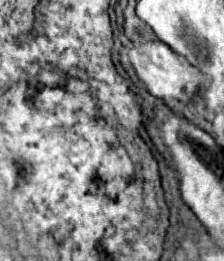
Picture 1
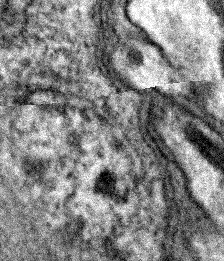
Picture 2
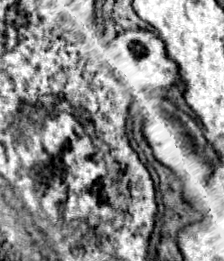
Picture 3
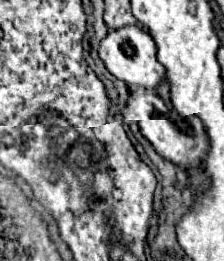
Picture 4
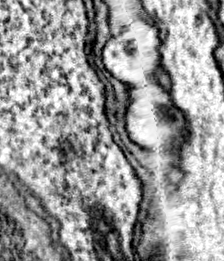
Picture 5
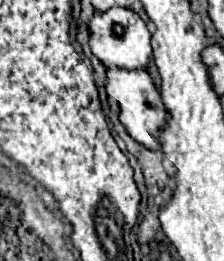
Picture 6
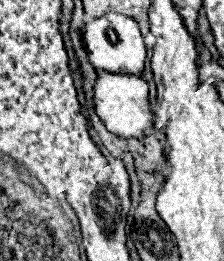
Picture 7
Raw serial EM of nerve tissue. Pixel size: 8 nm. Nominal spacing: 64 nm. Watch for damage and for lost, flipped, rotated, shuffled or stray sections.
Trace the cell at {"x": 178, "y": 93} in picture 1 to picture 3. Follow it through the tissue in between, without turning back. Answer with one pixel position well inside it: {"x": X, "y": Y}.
{"x": 138, "y": 53}

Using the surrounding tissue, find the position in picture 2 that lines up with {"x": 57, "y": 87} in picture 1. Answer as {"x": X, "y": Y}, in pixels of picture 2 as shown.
{"x": 48, "y": 88}

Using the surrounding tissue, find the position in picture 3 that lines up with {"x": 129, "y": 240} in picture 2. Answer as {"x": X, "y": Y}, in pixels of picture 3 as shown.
{"x": 122, "y": 245}

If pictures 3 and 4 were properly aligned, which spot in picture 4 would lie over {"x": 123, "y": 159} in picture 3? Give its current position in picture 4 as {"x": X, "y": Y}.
{"x": 129, "y": 155}

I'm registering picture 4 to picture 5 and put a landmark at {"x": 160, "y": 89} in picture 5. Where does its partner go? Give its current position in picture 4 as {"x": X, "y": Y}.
{"x": 155, "y": 94}

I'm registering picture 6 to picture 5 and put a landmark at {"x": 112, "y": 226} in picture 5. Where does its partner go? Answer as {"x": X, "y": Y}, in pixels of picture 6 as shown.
{"x": 118, "y": 228}

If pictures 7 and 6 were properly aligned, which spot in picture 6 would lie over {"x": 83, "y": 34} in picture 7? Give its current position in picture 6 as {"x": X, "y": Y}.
{"x": 83, "y": 23}

